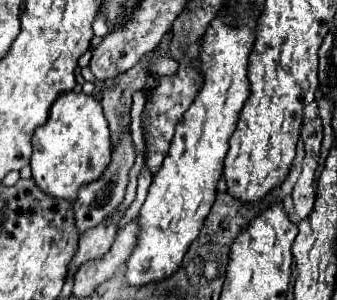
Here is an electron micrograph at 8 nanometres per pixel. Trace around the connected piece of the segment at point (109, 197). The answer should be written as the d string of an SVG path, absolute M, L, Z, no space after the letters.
M127 130L121 134L117 146L113 148L111 162L103 170L103 174L79 190L79 196L75 200L75 220L77 220L79 232L85 232L87 228L97 226L109 212L113 212L123 202L127 184L129 184L129 172L135 164L135 158L137 158L137 152L135 152L135 144L133 144L133 136L131 136L131 130Z

